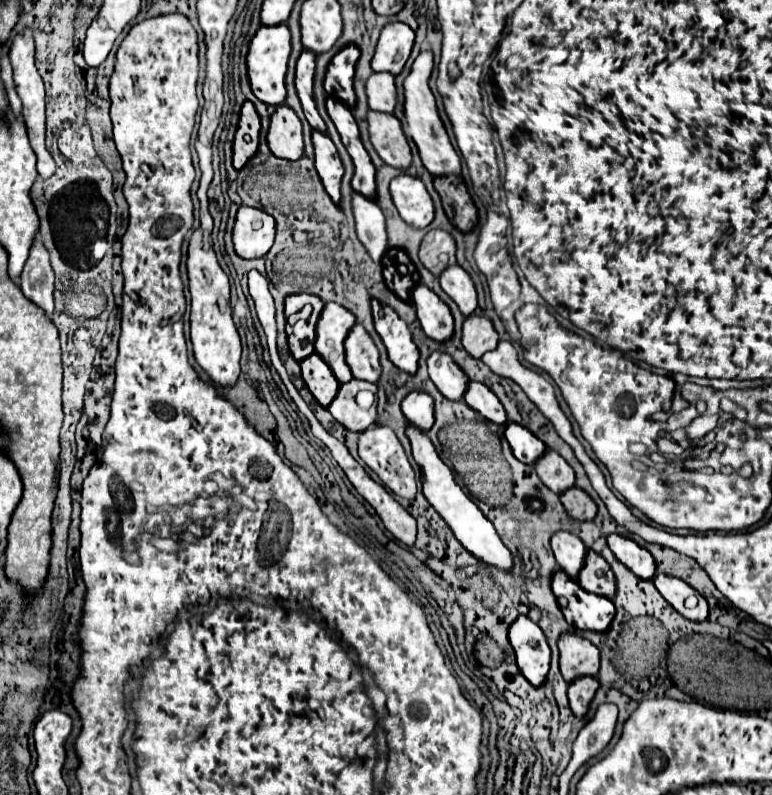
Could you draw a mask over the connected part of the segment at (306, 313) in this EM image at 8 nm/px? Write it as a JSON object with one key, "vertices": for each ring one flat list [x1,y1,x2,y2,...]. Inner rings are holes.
{"vertices":[[291,294,291,296,285,298,285,318,287,318,289,348,291,348,291,354,295,356,295,360,299,360,299,362,315,352,315,348,313,348,315,326,317,326,317,320,321,316,321,308,323,306,325,306,325,302,319,296,315,296,315,294],[301,340,307,340,307,344,301,346]]}

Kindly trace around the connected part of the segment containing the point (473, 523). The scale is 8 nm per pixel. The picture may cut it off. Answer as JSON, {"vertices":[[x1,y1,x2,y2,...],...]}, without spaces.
{"vertices":[[407,426,407,438,411,442,413,448,413,458,421,468,421,482,423,482,423,494,427,498,427,502,437,510,437,514,447,522,447,526,453,530,455,538,459,540,459,544,471,552,479,562,483,564,491,564,503,572,511,572,513,570,513,554,509,552,509,548,503,544,503,540,499,538,493,522,477,508,477,504,461,490,461,486,455,482,455,476,451,472,451,468,441,460,441,456,437,454,435,446,431,444,429,436,419,432,417,428,409,428]]}

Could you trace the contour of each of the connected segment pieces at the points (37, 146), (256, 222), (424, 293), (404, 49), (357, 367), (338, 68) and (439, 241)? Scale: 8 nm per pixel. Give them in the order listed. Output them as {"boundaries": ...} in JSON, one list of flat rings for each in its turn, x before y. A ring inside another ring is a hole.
{"boundaries":[[[21,32,15,34,13,44,9,48,9,58,11,58,11,66,13,66,13,80,15,80,15,90,23,102,23,110,21,110,21,118,23,124,27,126,27,134,29,134,29,142,31,148,37,156,37,170,41,178,47,178,55,172,55,162,51,158,51,154,45,148,45,84,43,78,35,66,35,40,33,38,25,38]],[[241,206,233,228,235,252,241,258,263,258,275,240,275,220,259,208]],[[417,286,411,292,411,298,425,334,435,342,449,342,455,334,455,324,449,306,425,286]],[[391,22,383,28,381,38,377,42,375,56,371,66,375,72,391,72,393,76,401,74,411,50,415,44,415,32,401,22]],[[355,324,349,332,345,340,345,356,355,378,377,384,381,378,379,350,361,324]],[[347,46,341,52,335,54,327,68,325,76,325,90,329,96,341,100,349,108,357,104,357,96,353,90,353,80,355,80,355,66,359,60,359,48,357,46]],[[429,230,421,242,419,258,439,278,447,266,455,264,455,240,445,230]]]}

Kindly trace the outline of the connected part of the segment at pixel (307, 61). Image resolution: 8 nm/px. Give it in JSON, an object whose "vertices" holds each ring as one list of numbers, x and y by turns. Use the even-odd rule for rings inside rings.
{"vertices":[[303,50,297,62,297,76,295,76,297,94,299,94,305,118,311,124,311,128,317,132,327,132,325,122,317,112,317,104,313,96,313,80,315,80,315,54,309,50]]}

